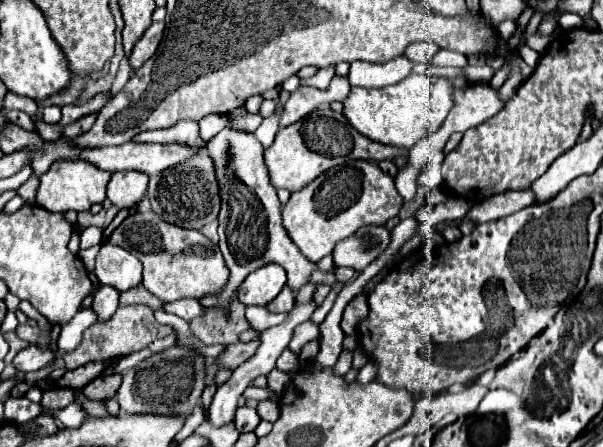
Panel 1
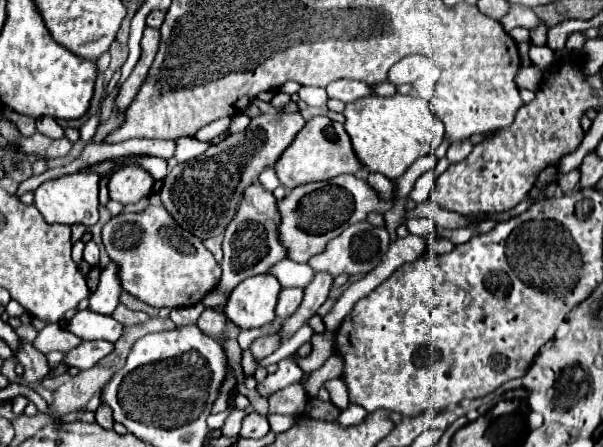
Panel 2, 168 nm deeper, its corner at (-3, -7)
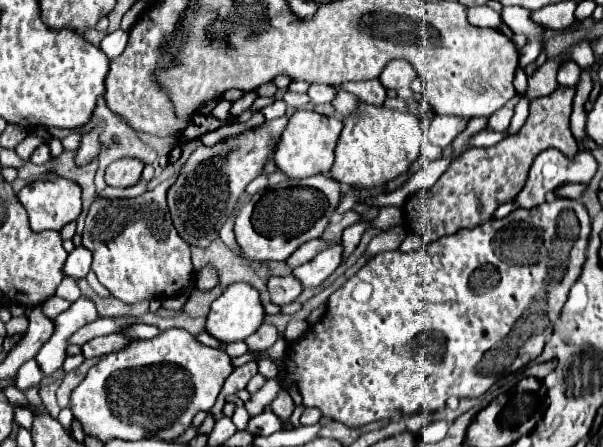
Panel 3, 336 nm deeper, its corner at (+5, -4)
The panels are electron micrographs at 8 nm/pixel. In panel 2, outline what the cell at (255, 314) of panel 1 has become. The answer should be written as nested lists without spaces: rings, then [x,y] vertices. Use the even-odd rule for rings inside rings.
[[[270,323],[270,325],[264,325],[264,327],[260,327],[260,329],[246,329],[246,331],[240,331],[238,343],[240,343],[242,349],[248,349],[250,343],[252,343],[256,337],[260,337],[260,335],[264,335],[264,333],[272,333],[274,329],[276,329],[276,327]]]

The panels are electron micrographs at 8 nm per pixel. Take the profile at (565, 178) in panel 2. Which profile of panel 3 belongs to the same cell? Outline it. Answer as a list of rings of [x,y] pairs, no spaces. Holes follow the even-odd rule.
[[[559,85],[550,96],[534,98],[530,102],[530,116],[518,134],[490,148],[472,146],[462,156],[454,158],[438,182],[420,196],[426,212],[426,218],[418,222],[420,226],[416,226],[422,228],[420,234],[432,242],[444,234],[454,234],[462,228],[474,228],[480,222],[490,220],[500,204],[512,202],[516,198],[526,182],[526,174],[534,158],[548,148],[558,148],[568,158],[576,156],[578,144],[570,132],[574,95],[575,88]]]

